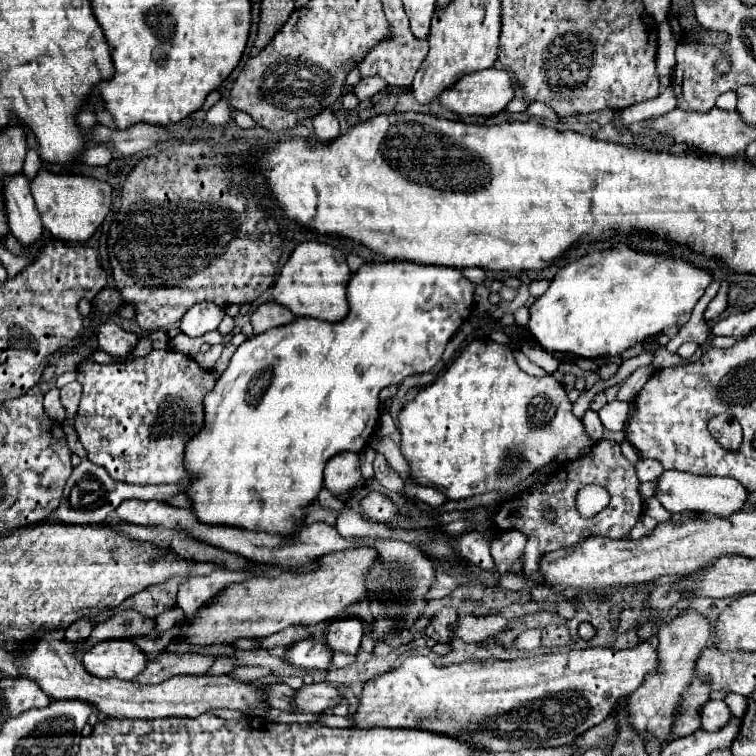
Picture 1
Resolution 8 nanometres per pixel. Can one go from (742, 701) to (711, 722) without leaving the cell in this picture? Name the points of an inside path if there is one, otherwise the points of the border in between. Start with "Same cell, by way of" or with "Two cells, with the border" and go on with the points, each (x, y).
Two cells, with the border (724, 700), (724, 702), (726, 702), (726, 704), (730, 707), (733, 717)

